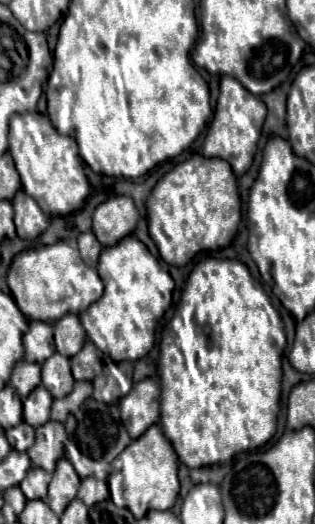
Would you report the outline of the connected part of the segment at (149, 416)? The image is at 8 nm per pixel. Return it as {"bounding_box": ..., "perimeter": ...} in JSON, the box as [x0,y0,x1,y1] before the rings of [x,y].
{"bounding_box":[120,378,160,438],"perimeter":[[[146,378],[120,400],[122,424],[130,438],[138,438],[148,426],[158,422],[160,416],[160,384]]]}

